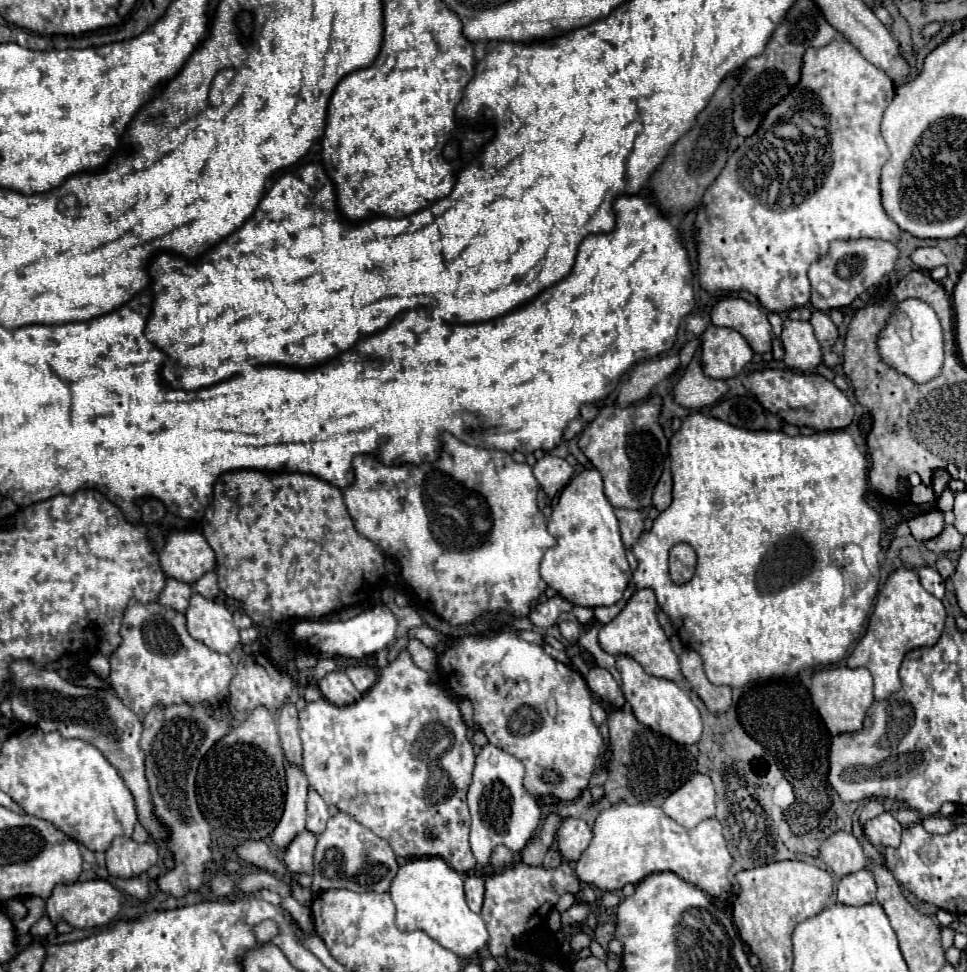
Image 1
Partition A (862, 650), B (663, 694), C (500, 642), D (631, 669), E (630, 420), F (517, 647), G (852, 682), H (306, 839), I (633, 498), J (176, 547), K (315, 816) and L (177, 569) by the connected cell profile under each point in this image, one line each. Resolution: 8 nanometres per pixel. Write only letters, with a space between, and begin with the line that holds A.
A
B D
C F
E I
G
H
J L
K

